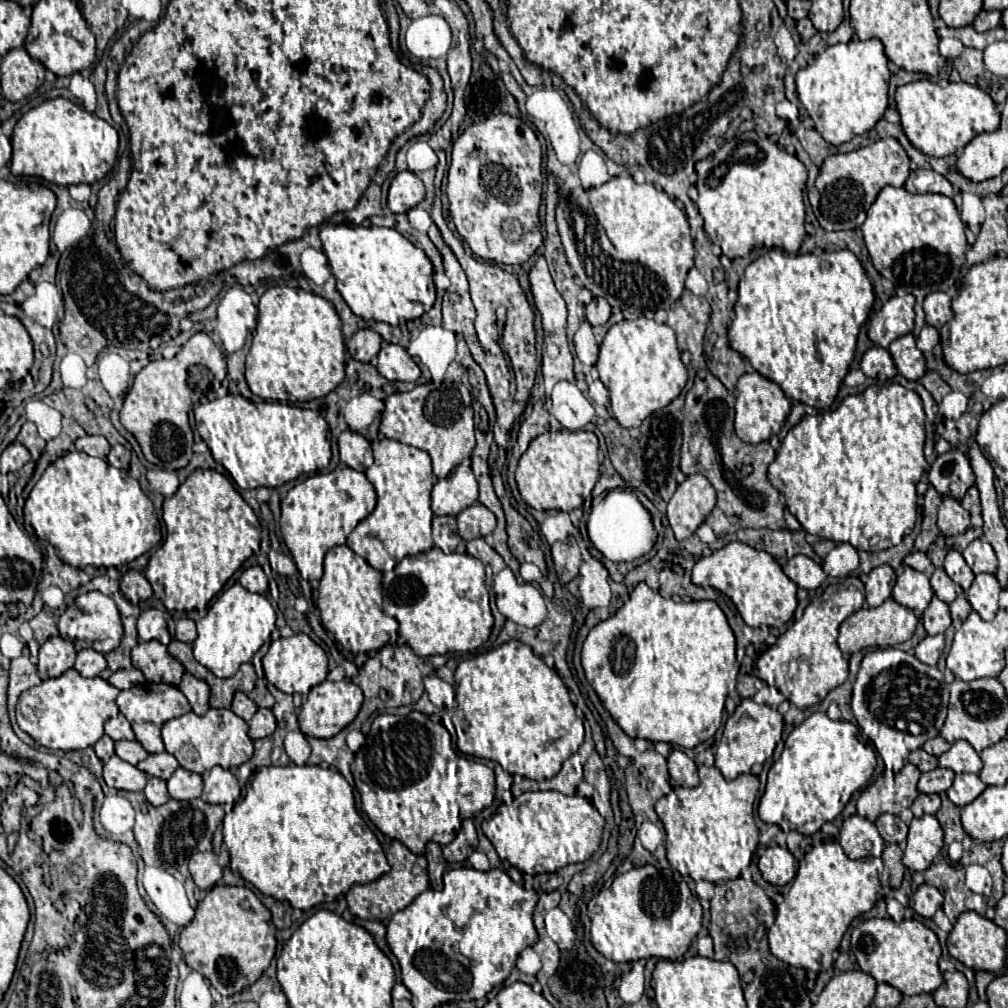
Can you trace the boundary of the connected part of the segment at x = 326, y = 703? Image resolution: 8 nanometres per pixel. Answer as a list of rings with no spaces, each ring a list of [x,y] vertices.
[[[324,680],[322,684],[314,686],[308,692],[306,700],[302,702],[300,716],[298,716],[300,730],[310,738],[332,738],[356,718],[360,706],[362,706],[362,690],[356,684],[348,680],[340,680],[340,682]]]

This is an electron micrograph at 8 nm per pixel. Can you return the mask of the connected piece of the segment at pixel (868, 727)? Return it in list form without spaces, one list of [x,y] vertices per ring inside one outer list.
[[[898,648],[874,650],[864,656],[854,682],[852,712],[862,732],[874,742],[882,756],[886,772],[898,774],[910,752],[940,734],[946,708],[948,684],[938,668],[922,664],[914,654]]]

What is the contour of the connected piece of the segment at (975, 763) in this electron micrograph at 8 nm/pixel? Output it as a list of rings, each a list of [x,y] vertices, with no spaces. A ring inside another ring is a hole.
[[[966,740],[954,742],[952,748],[948,752],[944,752],[942,758],[938,758],[938,764],[942,768],[954,770],[956,774],[962,774],[962,772],[978,774],[982,770],[982,760],[980,760],[978,752]]]

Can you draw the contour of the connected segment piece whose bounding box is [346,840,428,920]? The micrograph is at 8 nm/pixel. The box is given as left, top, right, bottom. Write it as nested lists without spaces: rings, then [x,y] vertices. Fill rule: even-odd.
[[[392,842],[390,850],[386,852],[388,862],[392,870],[378,880],[370,884],[356,884],[350,888],[346,894],[348,908],[354,916],[358,918],[368,918],[368,920],[388,920],[394,912],[406,908],[418,894],[422,894],[428,888],[428,872],[426,872],[426,858],[412,854],[402,842]]]

